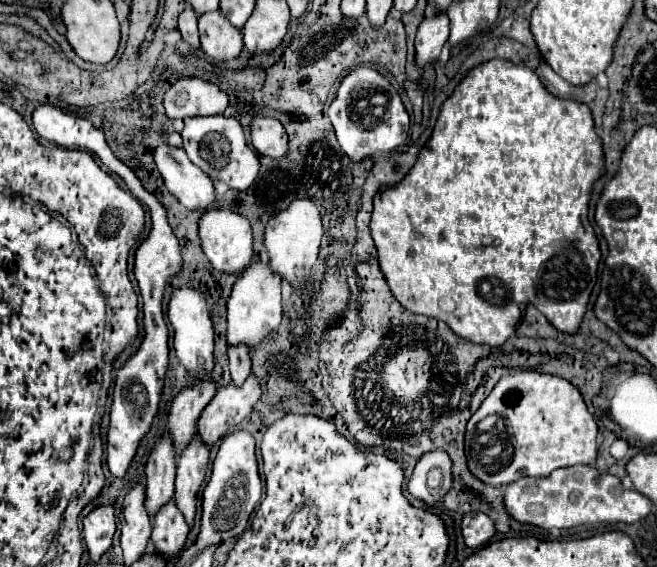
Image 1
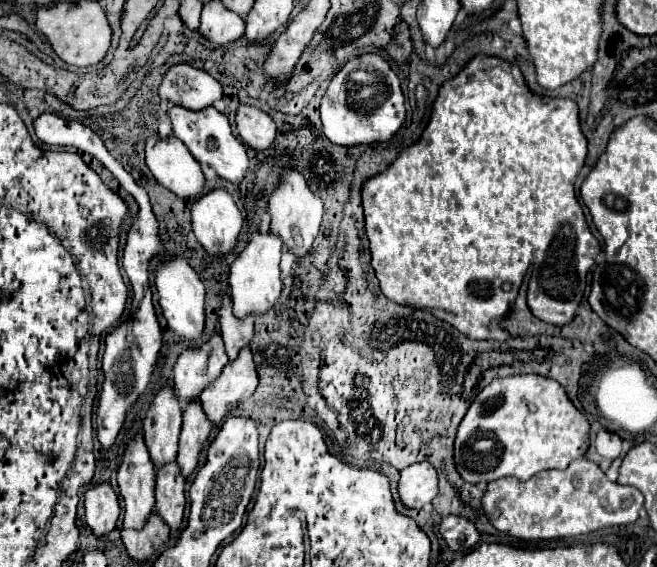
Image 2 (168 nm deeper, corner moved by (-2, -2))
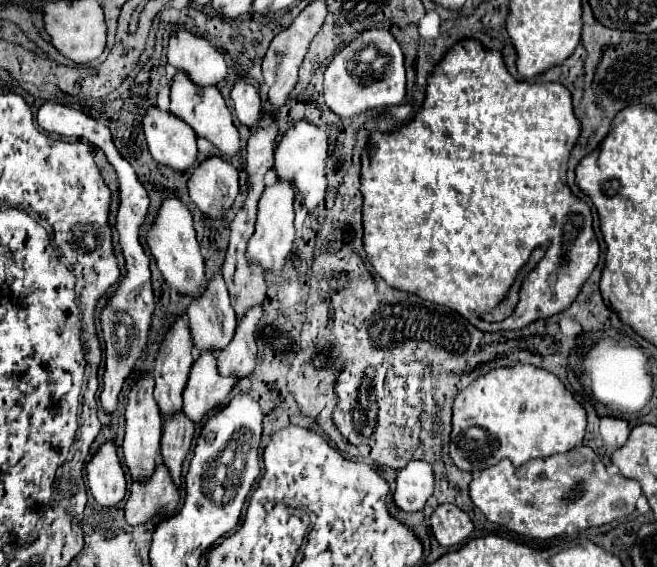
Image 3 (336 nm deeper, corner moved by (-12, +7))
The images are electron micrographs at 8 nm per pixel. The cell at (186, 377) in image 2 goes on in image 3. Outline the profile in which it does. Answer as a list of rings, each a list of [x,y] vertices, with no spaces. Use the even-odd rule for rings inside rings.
[[[219,273],[213,275],[213,279],[207,285],[207,291],[189,305],[187,317],[189,317],[189,329],[191,329],[191,337],[197,353],[205,353],[205,351],[215,353],[225,349],[225,345],[229,345],[229,339],[233,339],[233,333],[237,329],[237,317],[229,303],[229,293],[223,283],[223,277]]]

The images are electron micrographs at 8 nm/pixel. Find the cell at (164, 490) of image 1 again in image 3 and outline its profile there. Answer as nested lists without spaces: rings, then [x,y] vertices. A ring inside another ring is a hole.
[[[183,317],[177,319],[177,323],[173,325],[173,329],[167,333],[167,339],[161,343],[159,355],[157,355],[157,363],[155,363],[155,401],[159,405],[159,411],[163,417],[169,415],[177,415],[183,409],[183,391],[189,379],[189,371],[193,365],[195,357],[193,357],[193,341],[191,341],[191,333],[189,333],[189,325]]]

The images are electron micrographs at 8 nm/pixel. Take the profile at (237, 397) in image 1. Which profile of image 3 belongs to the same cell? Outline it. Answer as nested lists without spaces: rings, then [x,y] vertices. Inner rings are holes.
[[[253,307],[237,323],[237,333],[233,341],[217,355],[217,373],[221,373],[223,377],[231,375],[235,381],[241,381],[253,373],[257,361],[255,333],[259,319],[261,307]]]

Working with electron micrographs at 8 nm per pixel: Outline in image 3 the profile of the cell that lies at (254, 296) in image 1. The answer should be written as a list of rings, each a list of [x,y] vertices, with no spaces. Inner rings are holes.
[[[275,181],[275,185],[267,187],[259,199],[259,213],[255,233],[247,245],[247,257],[251,263],[259,265],[265,273],[281,273],[283,265],[291,253],[295,229],[293,229],[293,197],[295,191],[287,181]]]

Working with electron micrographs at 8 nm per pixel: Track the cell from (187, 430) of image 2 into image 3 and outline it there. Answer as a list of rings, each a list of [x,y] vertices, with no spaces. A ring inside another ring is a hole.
[[[203,353],[195,359],[189,383],[183,393],[183,413],[199,425],[205,415],[227,401],[235,385],[233,377],[219,377],[215,367],[215,353]]]

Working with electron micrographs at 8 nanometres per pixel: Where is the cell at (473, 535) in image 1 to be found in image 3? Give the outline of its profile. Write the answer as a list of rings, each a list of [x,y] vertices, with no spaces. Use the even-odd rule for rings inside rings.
[[[443,503],[431,515],[429,523],[431,523],[435,539],[445,547],[465,543],[475,529],[469,515],[463,509],[459,509],[457,505],[451,505],[451,503]]]

